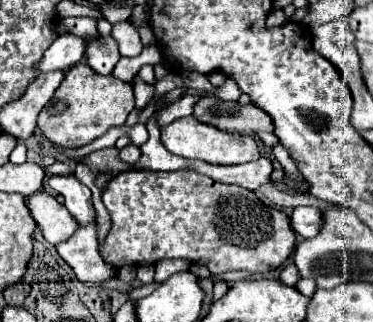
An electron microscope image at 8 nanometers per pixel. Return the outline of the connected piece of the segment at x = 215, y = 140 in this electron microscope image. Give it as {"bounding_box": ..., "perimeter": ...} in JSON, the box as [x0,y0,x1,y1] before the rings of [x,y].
{"bounding_box":[160,115,262,165],"perimeter":[[[194,115],[176,119],[170,125],[162,127],[160,131],[162,131],[164,147],[170,153],[186,157],[186,159],[200,159],[200,161],[214,163],[214,165],[240,165],[240,163],[256,161],[262,157],[262,153],[256,145],[256,139],[252,135],[234,135],[228,131],[220,131],[216,127],[200,123],[198,119],[194,119]]]}

